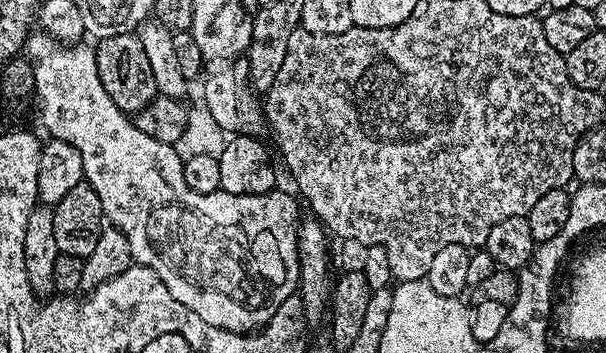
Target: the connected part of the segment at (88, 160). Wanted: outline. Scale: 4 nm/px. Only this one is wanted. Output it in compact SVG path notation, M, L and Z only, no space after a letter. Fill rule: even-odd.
M42 30L31 31L30 37L26 39L24 52L34 66L34 91L36 101L42 107L43 126L50 131L49 135L53 139L68 142L68 146L72 146L80 154L85 183L90 184L100 197L103 217L113 227L120 229L124 238L128 238L133 263L151 268L160 282L168 286L168 294L172 294L172 298L176 298L180 306L188 306L192 314L200 314L204 322L220 326L229 332L259 331L254 322L262 318L260 314L256 316L240 308L232 308L232 304L226 300L206 298L206 302L194 306L194 302L188 298L192 290L188 282L222 292L234 292L236 298L248 298L252 306L264 304L279 308L284 298L295 295L298 286L299 201L281 190L265 192L259 196L237 196L221 190L212 194L196 194L196 190L188 190L188 182L184 182L182 160L177 157L174 146L156 142L156 138L148 138L148 134L137 128L133 119L120 111L112 98L108 98L104 82L98 80L94 48L85 48L84 45L85 43L78 42L73 46L63 46ZM232 248L252 254L248 256L248 268L234 268L236 264L228 256L222 256L230 254L228 250Z

